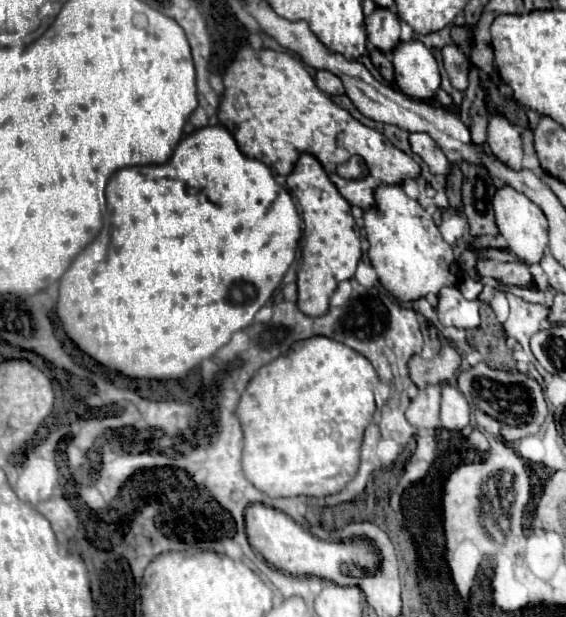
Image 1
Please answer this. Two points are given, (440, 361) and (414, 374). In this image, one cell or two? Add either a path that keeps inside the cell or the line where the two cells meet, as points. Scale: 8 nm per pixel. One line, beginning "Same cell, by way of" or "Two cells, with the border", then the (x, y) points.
Same cell, by way of (425, 364)

